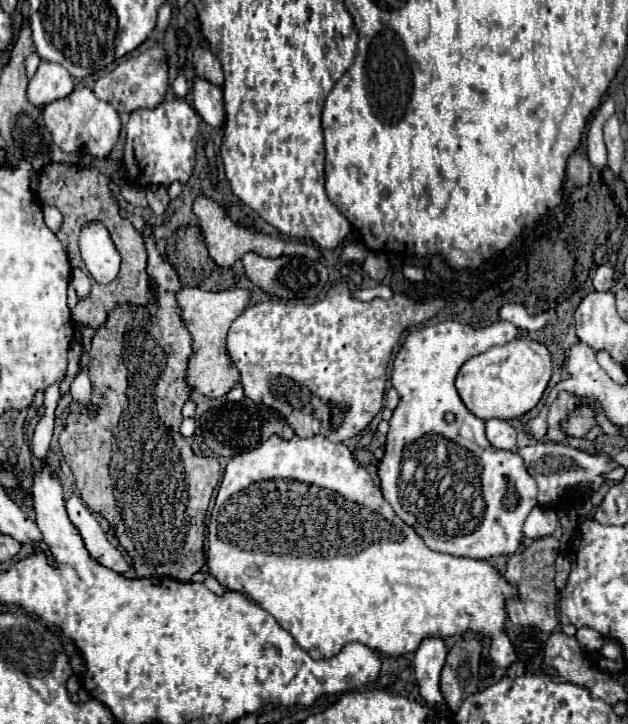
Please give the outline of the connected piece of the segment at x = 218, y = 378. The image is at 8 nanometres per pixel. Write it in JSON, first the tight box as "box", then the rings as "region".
{"box":[176,288,250,398],"region":[[[184,288],[176,294],[176,298],[182,306],[182,316],[194,342],[194,354],[188,360],[188,382],[200,394],[208,398],[220,398],[240,382],[238,368],[234,368],[234,362],[226,352],[226,334],[230,324],[250,304],[250,290],[232,288],[222,292],[210,292],[202,288]]]}

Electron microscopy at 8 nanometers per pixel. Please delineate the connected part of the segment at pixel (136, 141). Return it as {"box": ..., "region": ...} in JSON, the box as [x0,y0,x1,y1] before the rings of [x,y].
{"box":[122,100,200,188],"region":[[[164,100],[154,110],[136,110],[126,124],[126,142],[122,162],[128,172],[128,180],[142,188],[150,184],[170,186],[172,182],[186,184],[196,166],[200,130],[198,114],[186,100]]]}

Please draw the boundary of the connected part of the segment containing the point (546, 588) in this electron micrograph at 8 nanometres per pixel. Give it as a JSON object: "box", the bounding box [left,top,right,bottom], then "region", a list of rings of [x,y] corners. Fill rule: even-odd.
{"box":[504,538,558,632],"region":[[[540,538],[534,540],[528,548],[518,550],[508,558],[508,566],[504,578],[510,586],[514,586],[516,596],[506,600],[506,612],[512,624],[534,626],[544,632],[552,632],[558,626],[556,614],[556,586],[554,586],[554,560],[558,556],[558,540],[556,538]]]}

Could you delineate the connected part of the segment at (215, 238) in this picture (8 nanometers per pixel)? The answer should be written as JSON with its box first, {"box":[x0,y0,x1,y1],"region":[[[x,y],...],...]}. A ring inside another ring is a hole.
{"box":[194,196,322,266],"region":[[[198,196],[194,200],[194,214],[200,220],[200,230],[204,234],[210,258],[218,264],[218,266],[232,266],[236,260],[240,260],[246,252],[256,252],[260,256],[266,258],[278,258],[284,254],[296,254],[296,256],[308,256],[312,260],[322,258],[322,252],[316,246],[310,246],[306,242],[294,242],[294,240],[282,240],[278,238],[278,234],[262,234],[262,232],[254,232],[250,228],[238,226],[226,212],[224,206],[220,206],[216,200],[208,198],[208,196]]]}

